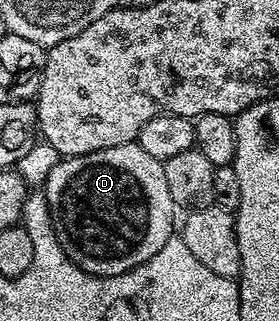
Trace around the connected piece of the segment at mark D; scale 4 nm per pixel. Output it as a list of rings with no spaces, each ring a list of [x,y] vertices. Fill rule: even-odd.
[[[138,142],[123,144],[122,146],[110,146],[109,148],[103,148],[97,152],[82,154],[81,156],[65,156],[57,159],[57,161],[57,164],[49,170],[48,177],[44,180],[44,196],[48,199],[48,212],[52,215],[51,231],[58,238],[62,250],[66,250],[68,257],[79,268],[95,276],[121,276],[146,262],[150,262],[150,258],[154,258],[154,254],[158,254],[158,250],[169,247],[171,240],[168,239],[174,236],[174,229],[178,224],[178,216],[176,220],[178,209],[170,198],[170,189],[166,187],[166,174],[164,173],[163,163],[150,158],[150,154],[146,154],[146,150],[142,150],[142,146]]]

